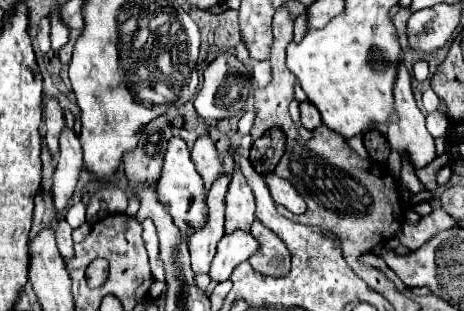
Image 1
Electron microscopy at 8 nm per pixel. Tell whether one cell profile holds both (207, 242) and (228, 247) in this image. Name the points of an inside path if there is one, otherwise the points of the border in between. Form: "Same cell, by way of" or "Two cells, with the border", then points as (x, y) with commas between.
Two cells, with the border (208, 274), (210, 272), (211, 262), (213, 262), (214, 257), (217, 253), (217, 246), (219, 245), (221, 238), (223, 238), (223, 236), (226, 233)

